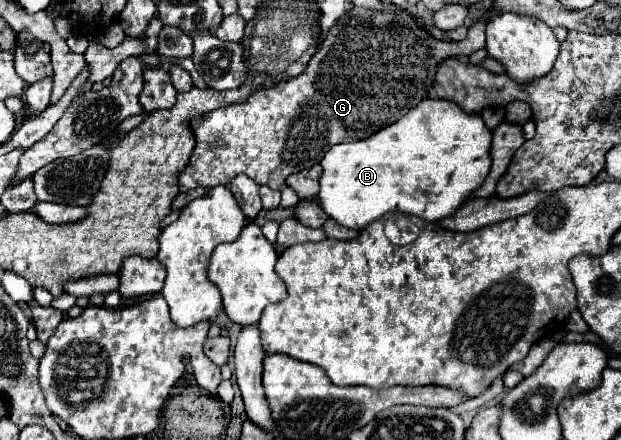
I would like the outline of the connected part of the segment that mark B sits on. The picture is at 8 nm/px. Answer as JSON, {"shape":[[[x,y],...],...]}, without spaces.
{"shape":[[[424,98],[408,116],[402,116],[396,124],[382,128],[370,138],[332,146],[320,162],[324,172],[316,198],[330,218],[354,230],[362,230],[388,212],[404,212],[426,222],[436,222],[444,216],[452,216],[452,212],[484,184],[484,176],[488,176],[488,144],[492,144],[492,132],[480,114],[468,114],[450,100]]]}

